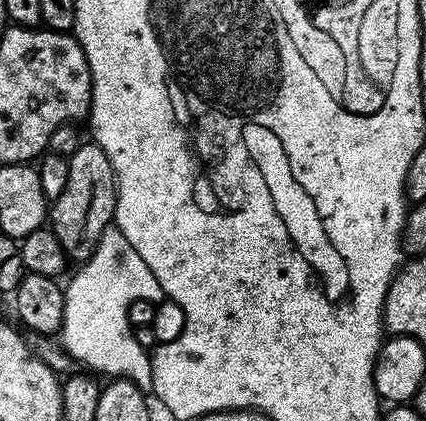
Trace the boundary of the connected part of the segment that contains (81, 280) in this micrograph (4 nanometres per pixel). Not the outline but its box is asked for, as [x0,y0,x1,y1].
[57,225,164,393]

